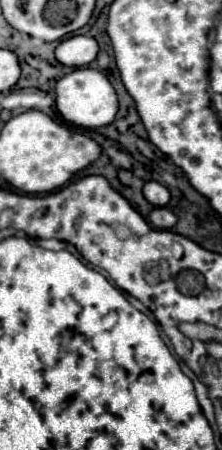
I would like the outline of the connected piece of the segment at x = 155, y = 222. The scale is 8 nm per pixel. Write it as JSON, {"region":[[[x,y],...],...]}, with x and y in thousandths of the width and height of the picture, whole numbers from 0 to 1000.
{"region":[[[694,462],[676,471],[667,489],[676,489],[676,498],[694,507],[721,507],[721,511],[757,511],[757,507],[775,507],[793,498],[793,480],[757,462]]]}

